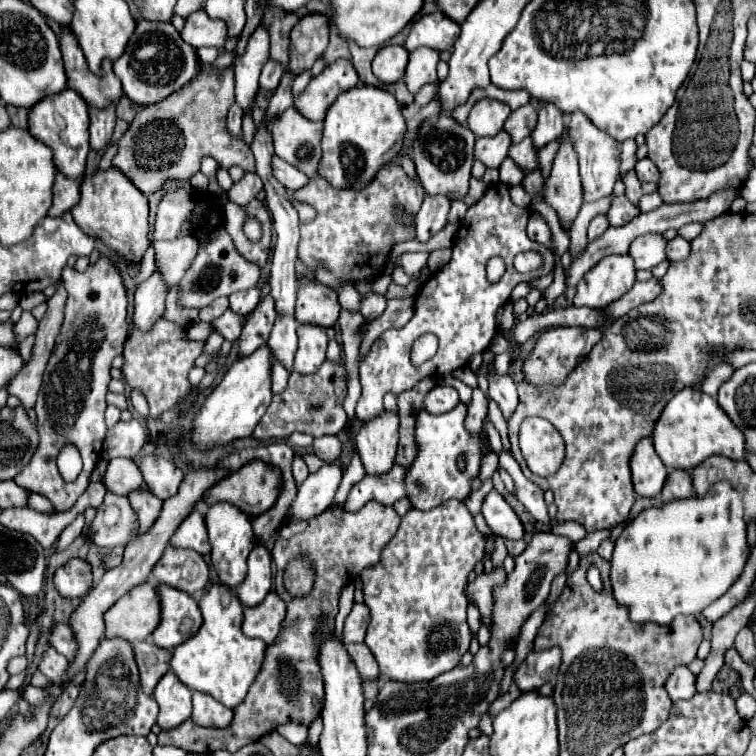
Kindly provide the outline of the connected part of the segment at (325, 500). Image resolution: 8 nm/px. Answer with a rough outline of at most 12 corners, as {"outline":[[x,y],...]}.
{"outline":[[324,463],[300,485],[288,519],[312,519],[332,505],[344,465]]}

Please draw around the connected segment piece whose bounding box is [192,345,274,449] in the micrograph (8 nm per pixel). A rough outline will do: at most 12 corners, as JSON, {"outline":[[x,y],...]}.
{"outline":[[268,345],[208,395],[198,449],[252,435],[272,401]]}

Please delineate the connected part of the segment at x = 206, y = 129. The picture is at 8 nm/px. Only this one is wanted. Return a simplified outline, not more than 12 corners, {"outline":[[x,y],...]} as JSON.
{"outline":[[234,69],[144,105],[112,163],[150,195],[204,157],[254,171],[226,131]]}

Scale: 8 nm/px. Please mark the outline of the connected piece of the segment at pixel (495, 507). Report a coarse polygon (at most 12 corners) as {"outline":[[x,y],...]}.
{"outline":[[494,489],[482,515],[492,533],[524,539],[524,525]]}

